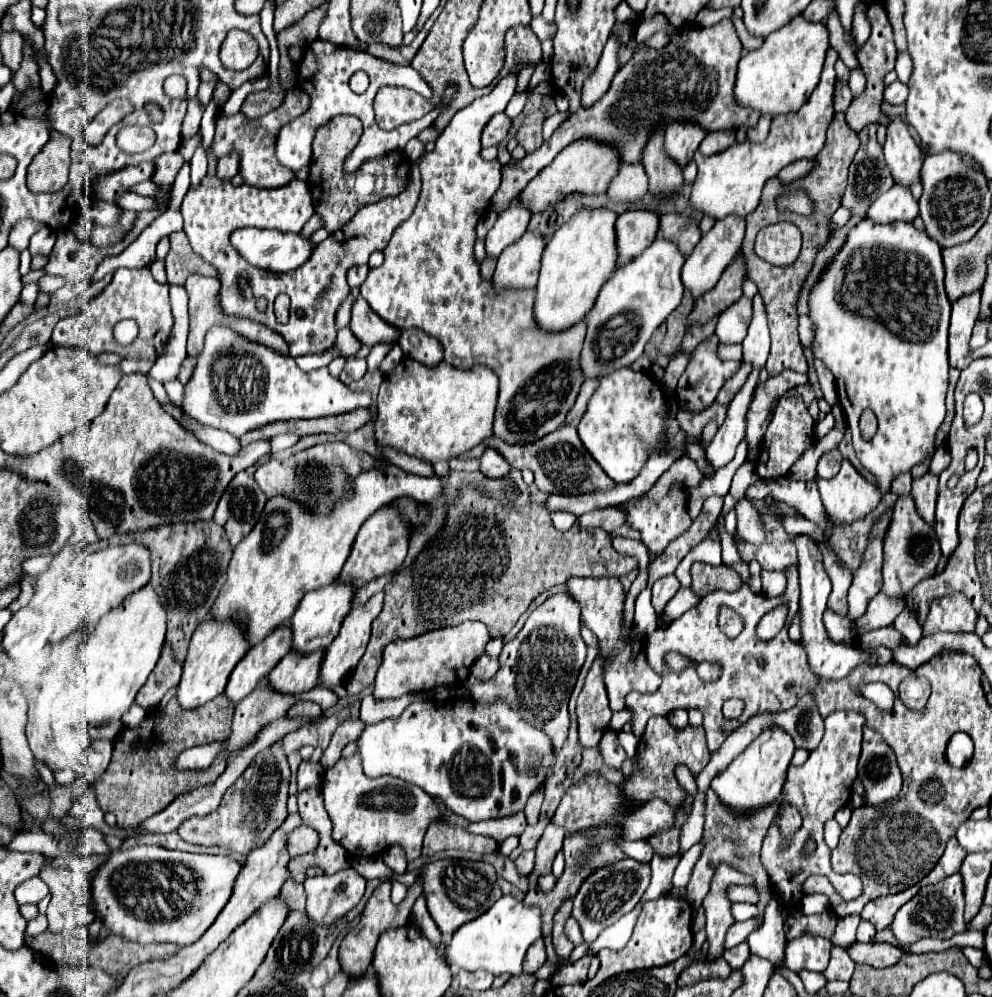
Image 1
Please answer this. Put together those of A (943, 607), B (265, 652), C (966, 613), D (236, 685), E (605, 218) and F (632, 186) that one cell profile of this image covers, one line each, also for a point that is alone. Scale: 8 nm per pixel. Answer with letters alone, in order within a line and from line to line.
A C
B D
E
F

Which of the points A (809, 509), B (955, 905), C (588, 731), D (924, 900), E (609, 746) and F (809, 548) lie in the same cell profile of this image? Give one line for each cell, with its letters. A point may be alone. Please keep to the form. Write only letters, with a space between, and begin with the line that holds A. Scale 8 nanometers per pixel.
A
B D
C
E
F

